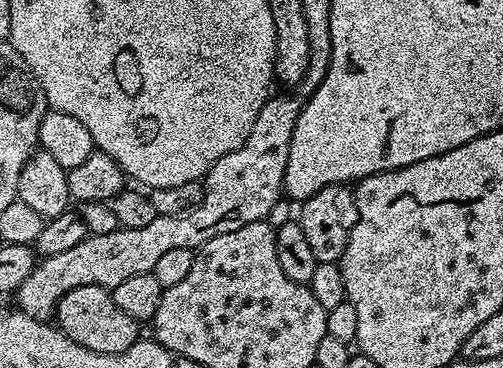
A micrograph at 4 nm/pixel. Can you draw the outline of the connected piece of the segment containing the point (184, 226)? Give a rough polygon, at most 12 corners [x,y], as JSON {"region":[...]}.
{"region":[[271,95],[200,206],[88,234],[35,263],[17,307],[49,321],[68,290],[113,290],[167,250],[267,219],[303,101]]}

